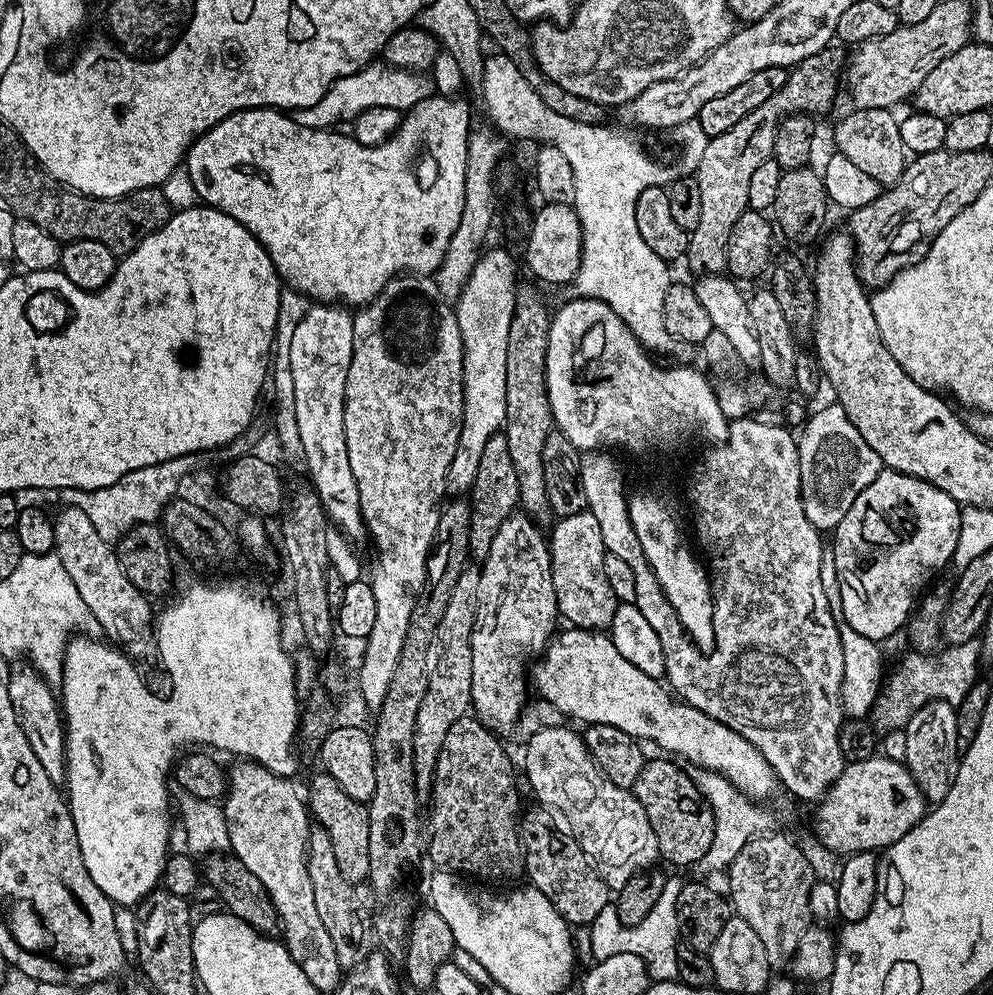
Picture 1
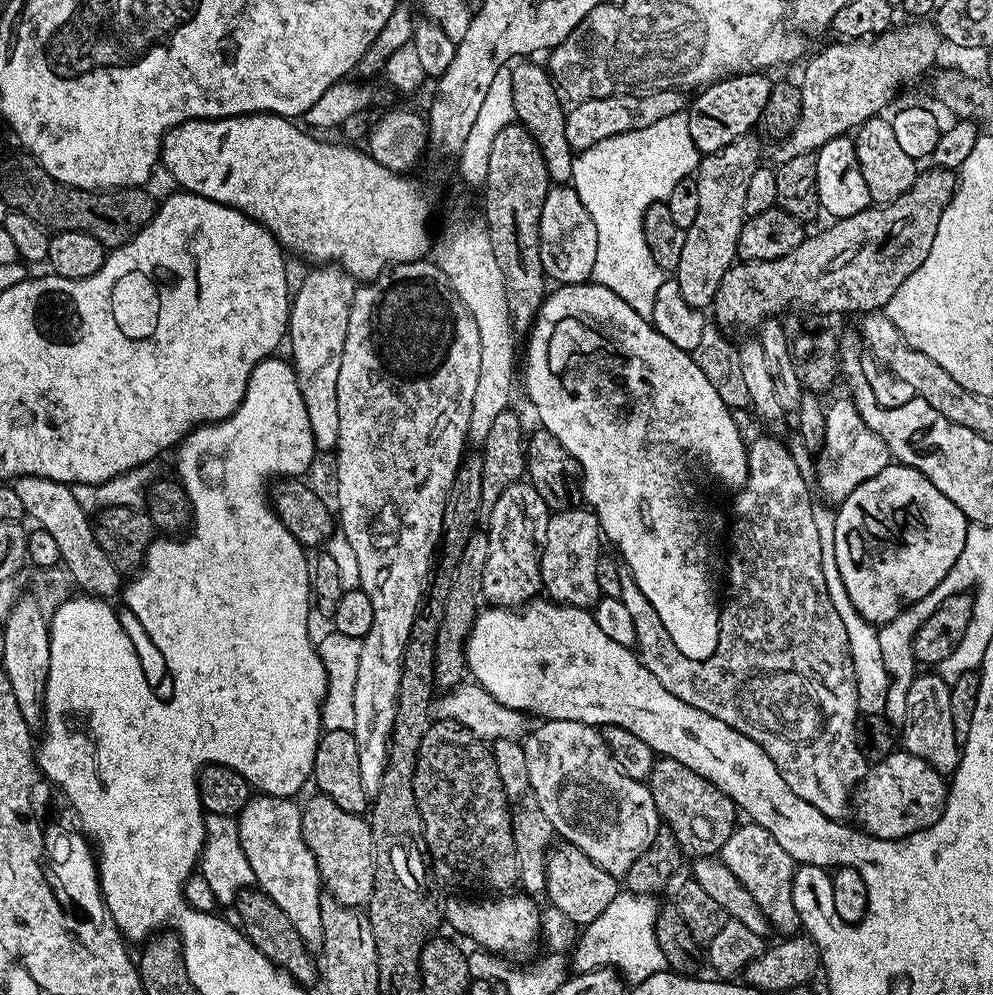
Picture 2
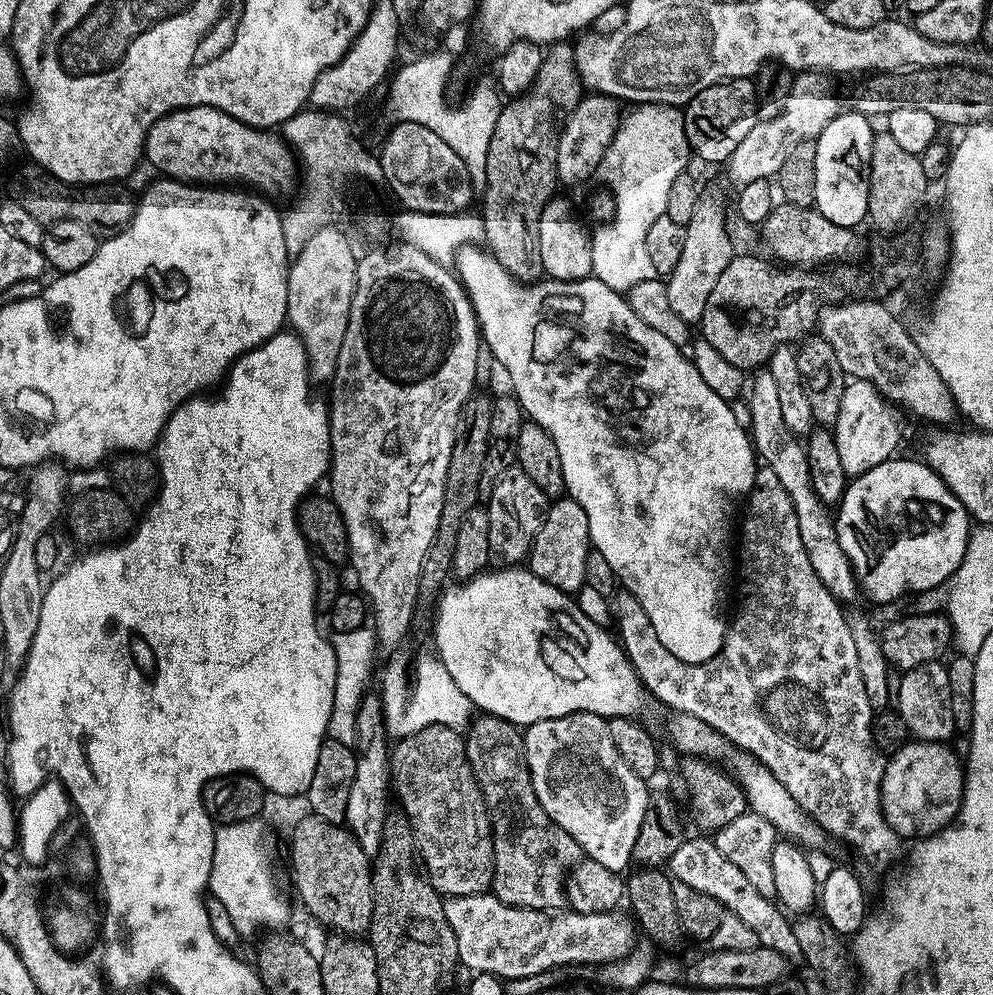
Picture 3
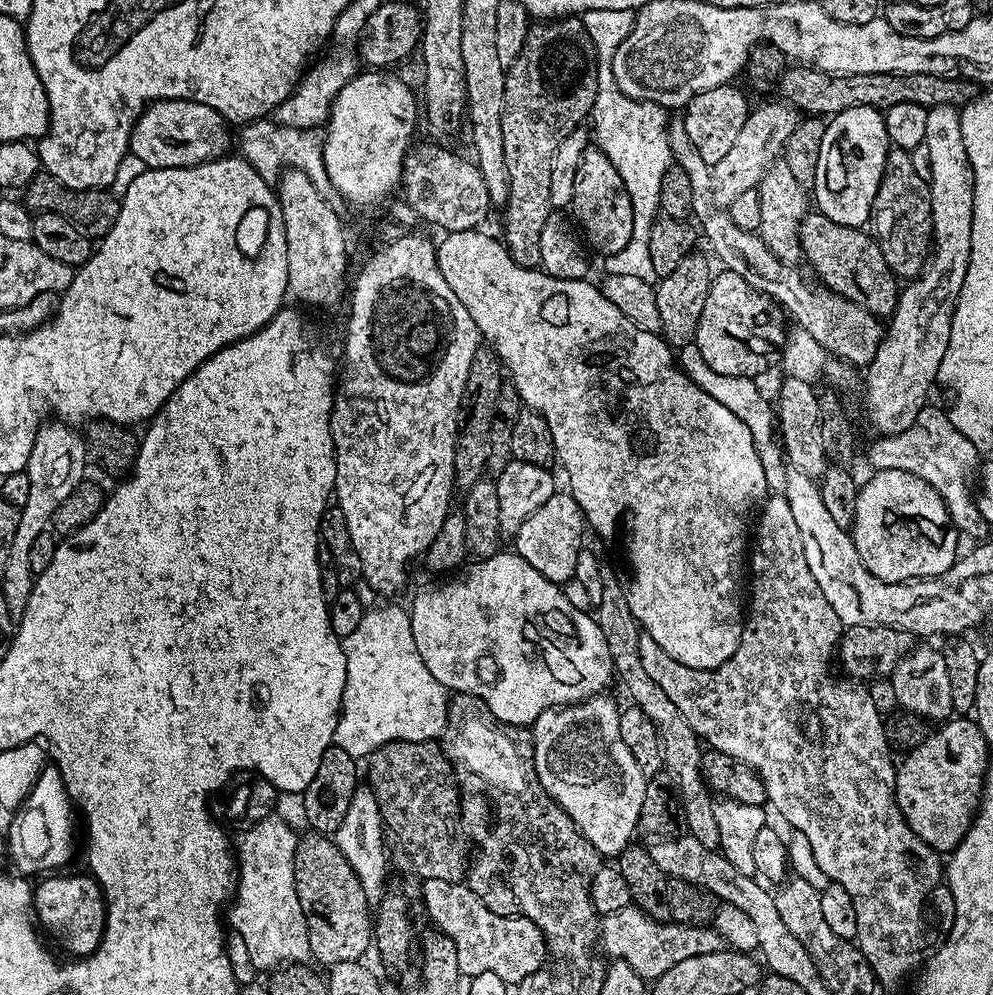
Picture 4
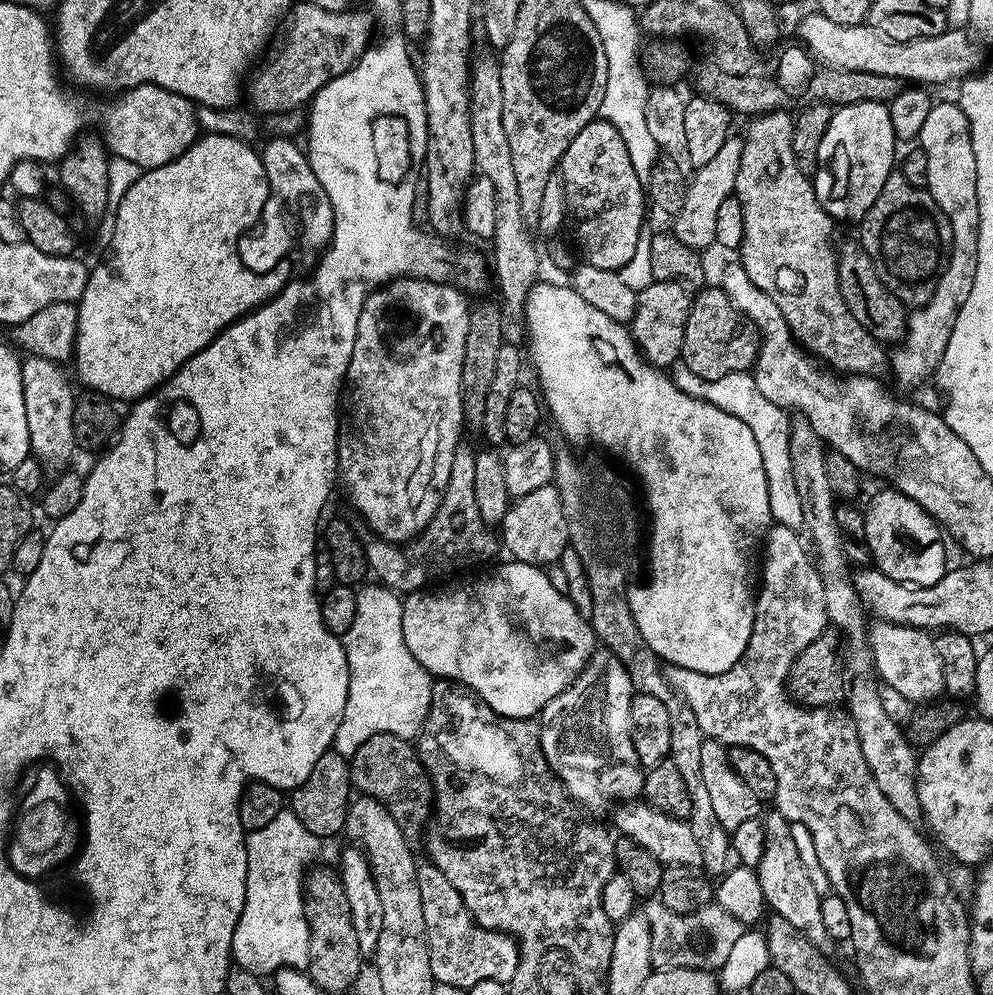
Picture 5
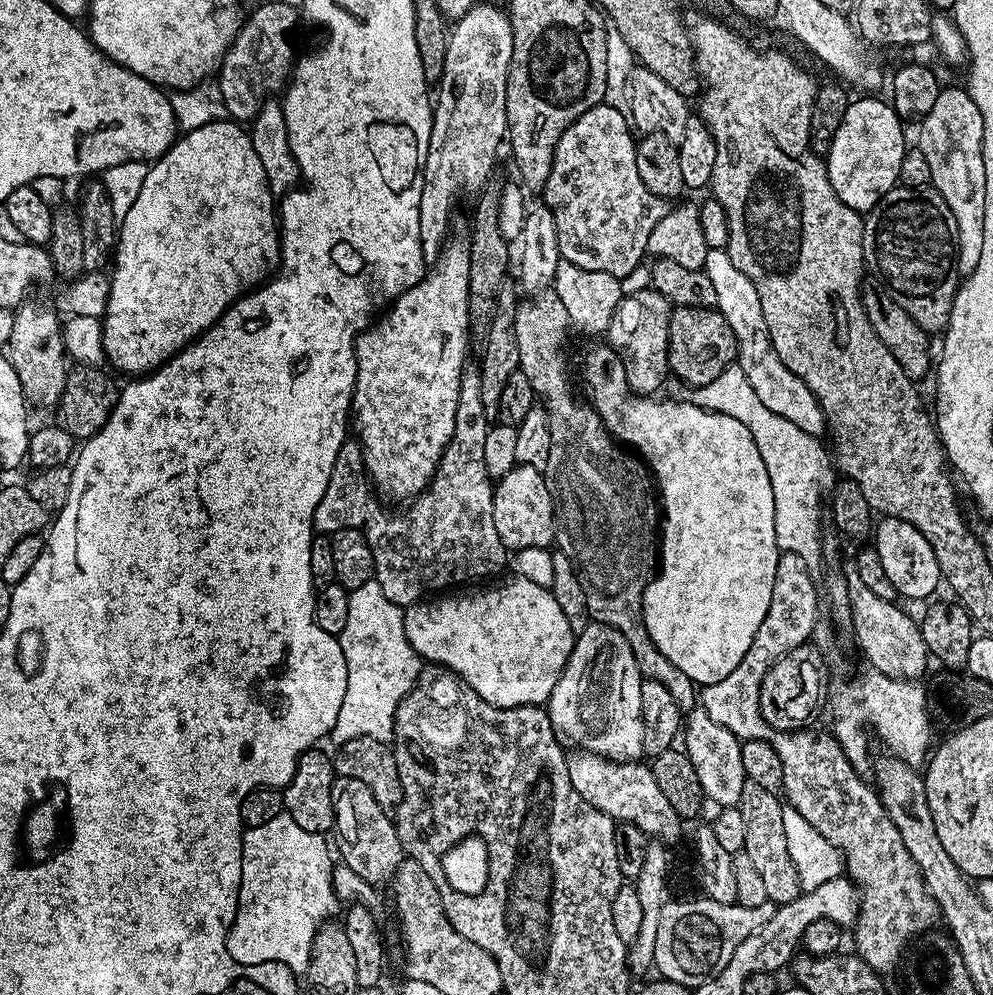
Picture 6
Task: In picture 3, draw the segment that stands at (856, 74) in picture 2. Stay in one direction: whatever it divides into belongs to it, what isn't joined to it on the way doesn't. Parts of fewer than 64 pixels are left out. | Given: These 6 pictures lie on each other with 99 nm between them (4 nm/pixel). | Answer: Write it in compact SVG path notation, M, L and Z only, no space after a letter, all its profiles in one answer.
M815 70L797 75L784 109L774 118L757 122L754 130L750 130L750 134L746 134L742 142L738 142L738 150L734 150L734 154L730 154L726 162L728 176L733 180L733 185L739 186L759 180L771 181L794 146L803 140L815 140L828 123L840 115L842 111L840 100L828 93L824 80L825 77Z

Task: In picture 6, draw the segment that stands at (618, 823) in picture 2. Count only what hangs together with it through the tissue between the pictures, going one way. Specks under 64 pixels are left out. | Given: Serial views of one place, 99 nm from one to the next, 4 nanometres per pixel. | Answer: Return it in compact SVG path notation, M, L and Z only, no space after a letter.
M589 622L575 637L570 658L546 702L552 729L565 745L576 744L572 746L605 756L607 760L639 761L645 755L642 742L642 677L630 644L618 630L595 622Z

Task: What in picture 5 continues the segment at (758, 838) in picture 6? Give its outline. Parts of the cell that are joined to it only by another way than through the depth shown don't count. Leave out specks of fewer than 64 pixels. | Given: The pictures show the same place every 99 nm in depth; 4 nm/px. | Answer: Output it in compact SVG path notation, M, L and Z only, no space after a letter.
M769 810L762 816L764 826L764 845L762 846L762 858L754 865L754 871L758 882L762 886L765 905L775 915L786 918L794 930L798 930L820 952L831 953L834 941L826 926L822 923L822 892L814 890L810 878L806 874L804 860L800 856L800 850L796 845L793 825L782 813Z

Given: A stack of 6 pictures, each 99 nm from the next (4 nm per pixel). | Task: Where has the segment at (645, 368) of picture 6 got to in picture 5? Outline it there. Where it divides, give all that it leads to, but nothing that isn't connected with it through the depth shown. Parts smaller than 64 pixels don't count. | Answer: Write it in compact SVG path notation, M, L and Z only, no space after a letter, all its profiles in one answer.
M653 282L649 288L637 292L636 313L630 322L630 331L640 355L648 363L658 369L668 370L672 363L680 360L684 327L691 305L689 289L680 282Z

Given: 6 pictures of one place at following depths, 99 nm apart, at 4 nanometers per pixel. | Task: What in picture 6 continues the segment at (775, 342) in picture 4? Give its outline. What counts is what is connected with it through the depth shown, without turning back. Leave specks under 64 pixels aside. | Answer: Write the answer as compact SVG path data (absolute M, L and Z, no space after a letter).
M673 307L668 326L668 370L673 377L700 388L733 367L735 360L736 339L722 313L716 308Z

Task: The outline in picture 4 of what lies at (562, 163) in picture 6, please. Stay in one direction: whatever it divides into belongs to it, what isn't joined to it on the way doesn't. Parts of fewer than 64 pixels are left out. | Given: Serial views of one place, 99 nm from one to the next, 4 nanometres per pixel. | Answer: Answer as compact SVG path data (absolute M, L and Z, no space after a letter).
M589 147L578 165L578 172L574 175L570 216L576 224L580 223L578 228L583 239L588 244L592 243L601 252L601 257L618 254L624 249L626 242L630 242L630 234L634 230L634 210L630 194L622 182L622 174L614 170L614 162L610 162L610 158L599 147Z

